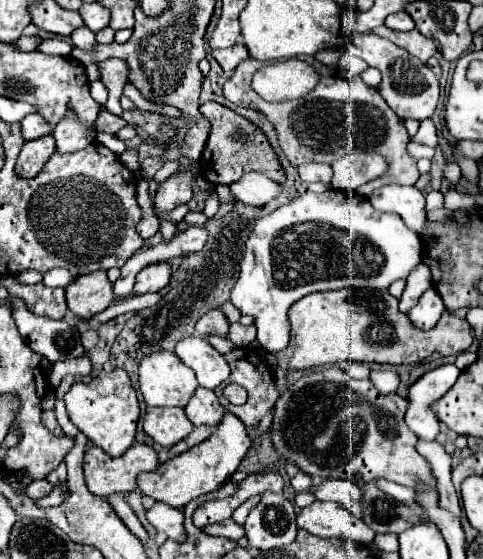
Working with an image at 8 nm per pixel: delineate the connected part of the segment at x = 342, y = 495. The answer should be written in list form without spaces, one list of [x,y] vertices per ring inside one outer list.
[[[328,479],[322,483],[316,483],[312,487],[312,493],[318,501],[334,501],[346,507],[354,517],[360,517],[362,507],[362,489],[356,483],[350,481],[336,481]]]

